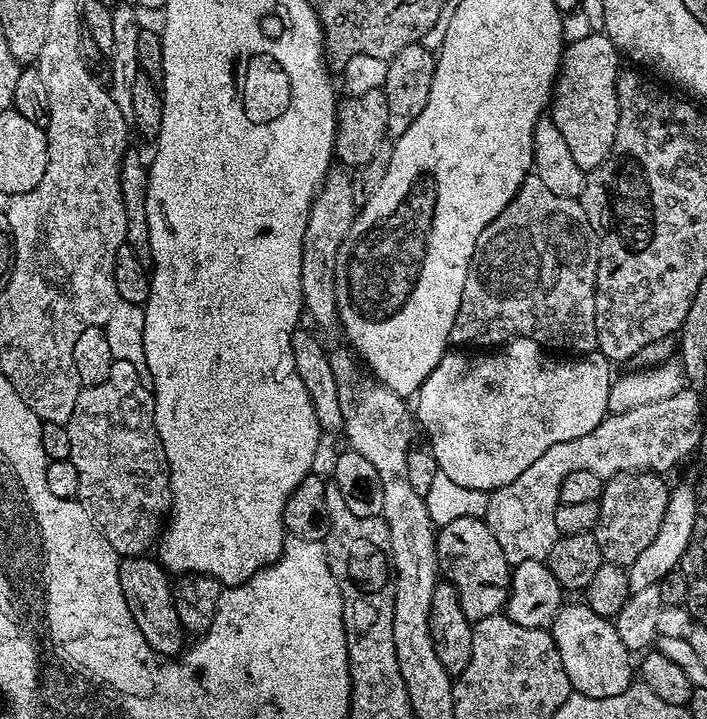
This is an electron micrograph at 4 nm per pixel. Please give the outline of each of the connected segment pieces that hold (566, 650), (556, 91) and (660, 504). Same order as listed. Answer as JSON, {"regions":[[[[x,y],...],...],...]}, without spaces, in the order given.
{"regions":[[[[565,603],[559,614],[550,625],[552,641],[558,646],[558,654],[562,658],[562,666],[566,670],[566,678],[572,683],[573,693],[586,698],[614,698],[614,694],[622,694],[634,684],[634,660],[628,648],[622,646],[622,638],[618,638],[618,630],[615,623],[609,617],[602,614],[594,614],[587,604]]],[[[585,34],[576,41],[569,43],[560,59],[560,73],[556,75],[556,83],[552,85],[550,101],[550,119],[558,126],[570,154],[578,166],[587,174],[593,172],[612,153],[614,138],[618,134],[618,94],[616,93],[616,78],[622,71],[621,53],[617,52],[614,42],[603,34]]],[[[651,470],[647,472],[620,472],[617,476],[609,476],[604,481],[604,489],[598,501],[598,522],[594,535],[598,542],[598,550],[610,564],[627,566],[654,542],[654,530],[662,526],[670,484],[663,475]]]]}

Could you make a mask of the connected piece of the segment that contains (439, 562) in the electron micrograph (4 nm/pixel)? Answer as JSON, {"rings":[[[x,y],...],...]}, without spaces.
{"rings":[[[481,517],[454,518],[454,522],[439,525],[436,534],[436,567],[439,575],[456,588],[461,608],[471,622],[491,618],[505,611],[508,603],[508,587],[512,581],[512,568],[506,554],[502,554],[502,546],[498,546],[498,538],[490,534],[490,526]]]}

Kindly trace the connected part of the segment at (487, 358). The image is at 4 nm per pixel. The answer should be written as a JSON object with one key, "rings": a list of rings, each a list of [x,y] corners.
{"rings":[[[523,338],[508,341],[499,350],[484,350],[479,354],[472,354],[476,356],[463,356],[460,352],[463,351],[445,351],[438,366],[434,366],[432,373],[424,379],[424,384],[420,387],[414,400],[415,419],[418,421],[419,427],[420,424],[424,427],[424,432],[428,435],[428,443],[426,444],[436,459],[439,471],[444,472],[446,478],[458,482],[458,486],[466,486],[470,490],[482,490],[491,494],[496,488],[506,486],[506,482],[514,482],[514,478],[518,478],[518,474],[522,474],[522,470],[526,470],[526,466],[530,466],[530,462],[542,458],[542,454],[546,454],[546,450],[550,450],[550,446],[558,446],[558,442],[570,442],[570,438],[582,438],[582,434],[590,434],[590,430],[594,430],[594,426],[598,426],[603,422],[604,417],[609,415],[608,399],[610,398],[614,372],[612,372],[613,365],[605,356],[584,354],[579,358],[561,358],[537,340]]]}

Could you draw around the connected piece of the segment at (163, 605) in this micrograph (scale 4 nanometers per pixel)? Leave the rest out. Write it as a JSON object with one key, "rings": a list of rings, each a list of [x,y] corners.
{"rings":[[[148,554],[123,557],[116,575],[116,583],[126,606],[130,606],[130,614],[138,630],[142,630],[142,638],[146,638],[149,646],[161,657],[176,658],[185,651],[186,633],[174,610],[172,580],[169,573],[159,559],[152,557],[151,560],[150,557]]]}

